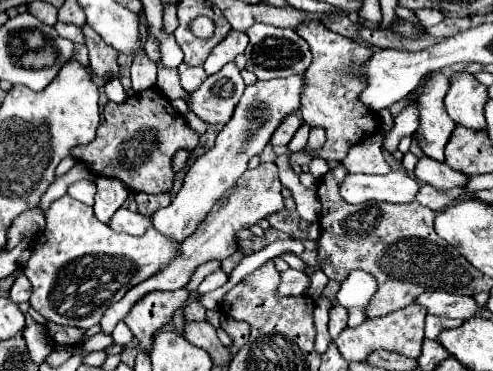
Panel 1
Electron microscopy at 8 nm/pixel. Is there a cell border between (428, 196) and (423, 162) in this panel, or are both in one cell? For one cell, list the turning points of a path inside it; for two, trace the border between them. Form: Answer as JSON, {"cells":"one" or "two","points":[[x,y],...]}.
{"cells":"two","points":[[421,182],[429,183],[430,185],[436,187],[436,189],[441,189],[442,191],[447,191],[448,189],[453,189],[454,187],[466,186]]}

